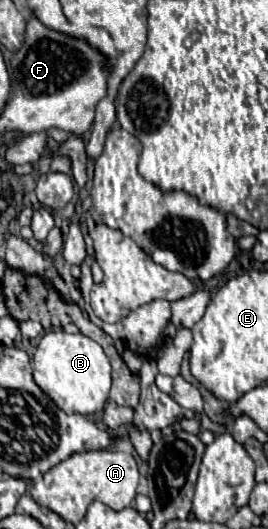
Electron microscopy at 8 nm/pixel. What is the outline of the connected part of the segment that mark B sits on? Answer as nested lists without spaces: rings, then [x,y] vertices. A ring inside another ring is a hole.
[[[49,331],[41,337],[33,355],[33,381],[67,415],[93,415],[103,411],[111,389],[111,365],[101,345],[85,335]]]

